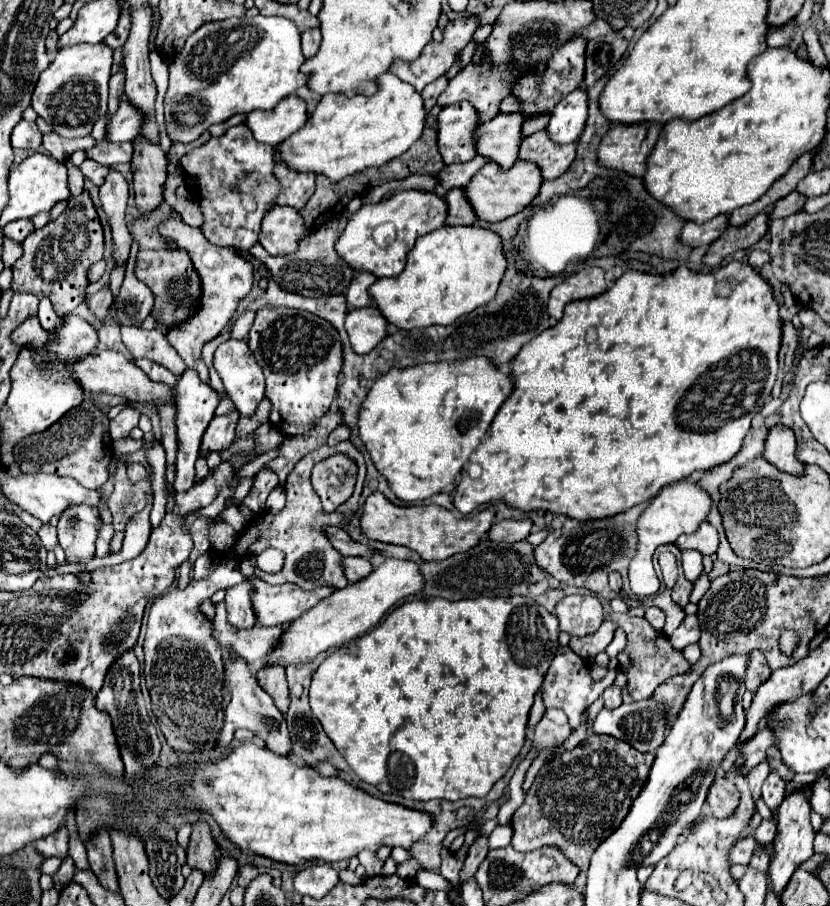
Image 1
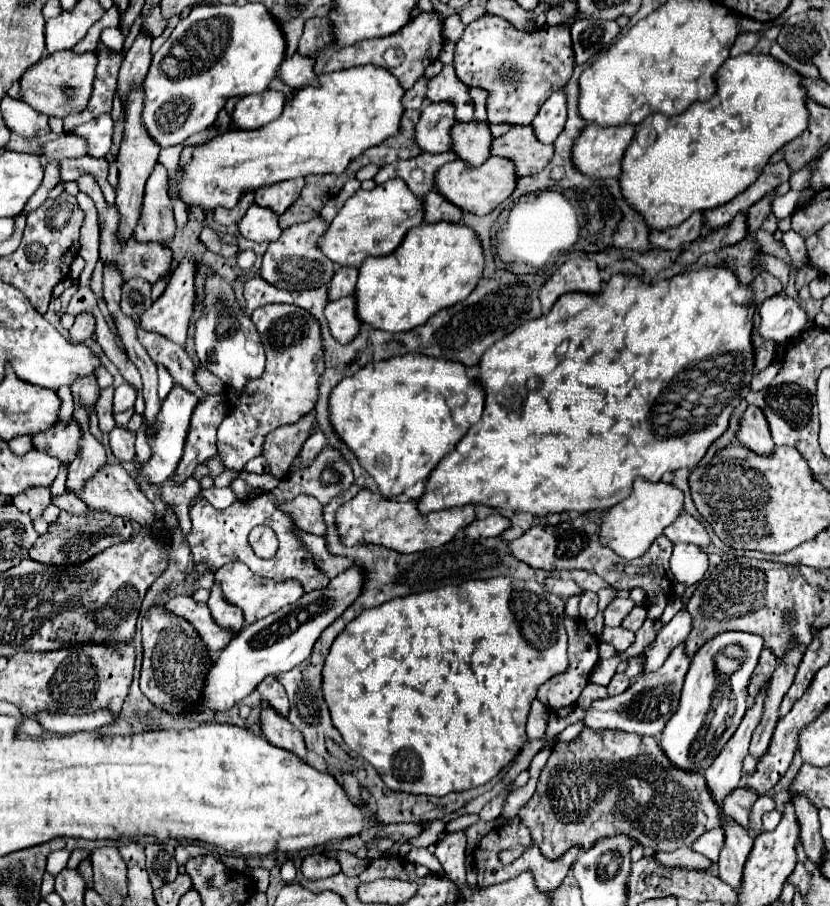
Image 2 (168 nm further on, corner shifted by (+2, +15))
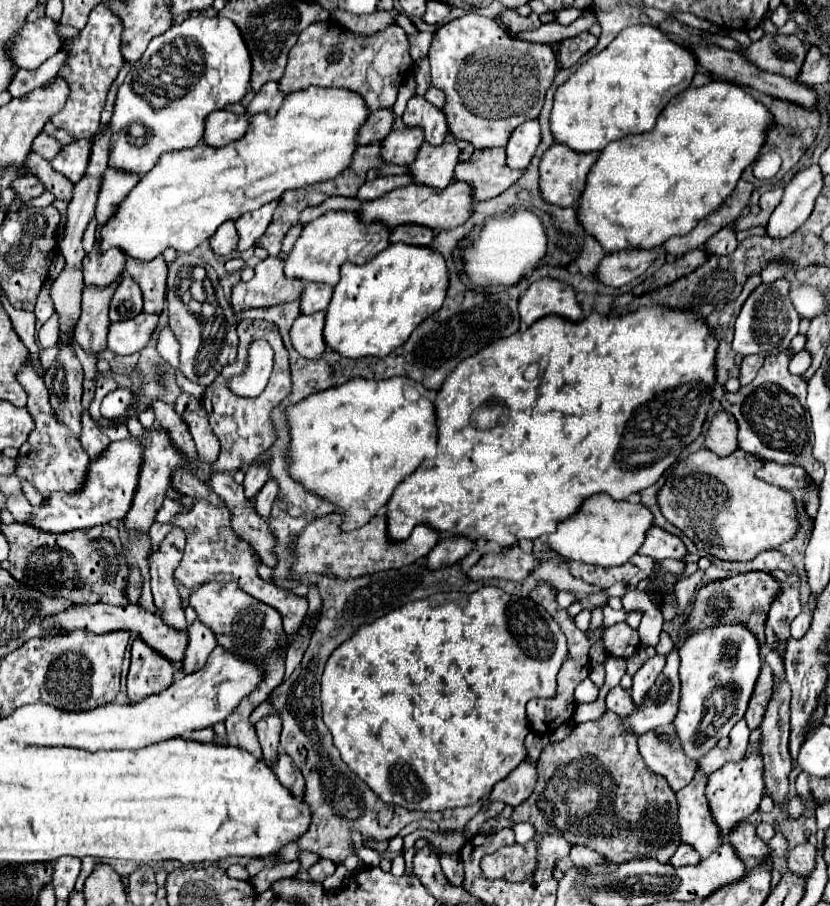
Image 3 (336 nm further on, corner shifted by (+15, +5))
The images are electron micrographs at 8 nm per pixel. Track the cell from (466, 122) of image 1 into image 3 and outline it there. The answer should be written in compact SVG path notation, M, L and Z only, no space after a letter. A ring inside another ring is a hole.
M405 127L401 131L395 129L381 141L381 159L393 165L409 165L415 159L421 143L423 135L417 131L417 127Z

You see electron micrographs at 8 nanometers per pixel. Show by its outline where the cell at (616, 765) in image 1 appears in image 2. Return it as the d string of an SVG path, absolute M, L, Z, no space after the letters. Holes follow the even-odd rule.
M584 727L572 745L572 751L552 751L540 773L536 793L518 811L520 823L530 829L532 841L542 849L542 853L546 853L546 857L560 857L570 847L586 851L598 837L610 837L614 833L626 833L642 847L650 847L654 851L676 851L680 847L692 847L702 833L722 825L720 807L714 801L704 775L678 773L678 769L666 761L654 737L644 739L634 737L634 733L614 729L596 731Z

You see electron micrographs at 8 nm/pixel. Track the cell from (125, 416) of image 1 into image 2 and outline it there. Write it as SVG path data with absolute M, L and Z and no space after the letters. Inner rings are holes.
M122 383L114 393L114 413L134 409L134 403L136 403L136 389L130 383Z

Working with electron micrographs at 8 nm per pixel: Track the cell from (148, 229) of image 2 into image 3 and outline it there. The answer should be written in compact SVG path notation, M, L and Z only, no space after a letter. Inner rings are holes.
M159 255L153 263L137 263L137 259L127 259L127 271L143 291L143 311L161 315L165 307L165 279L167 263Z

